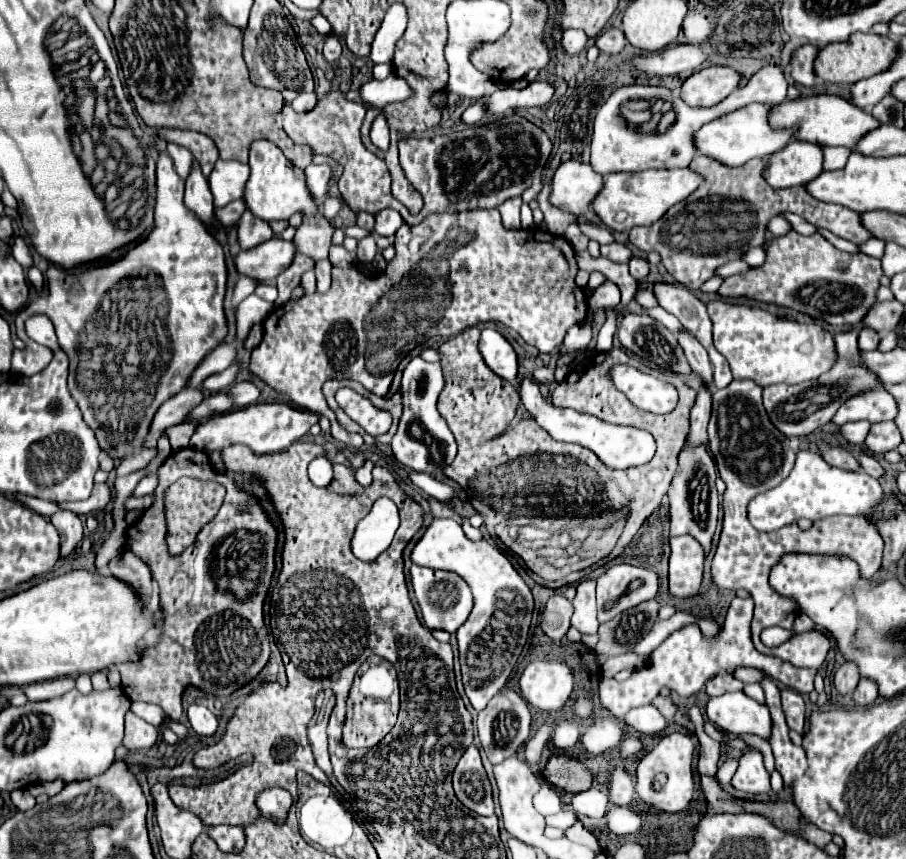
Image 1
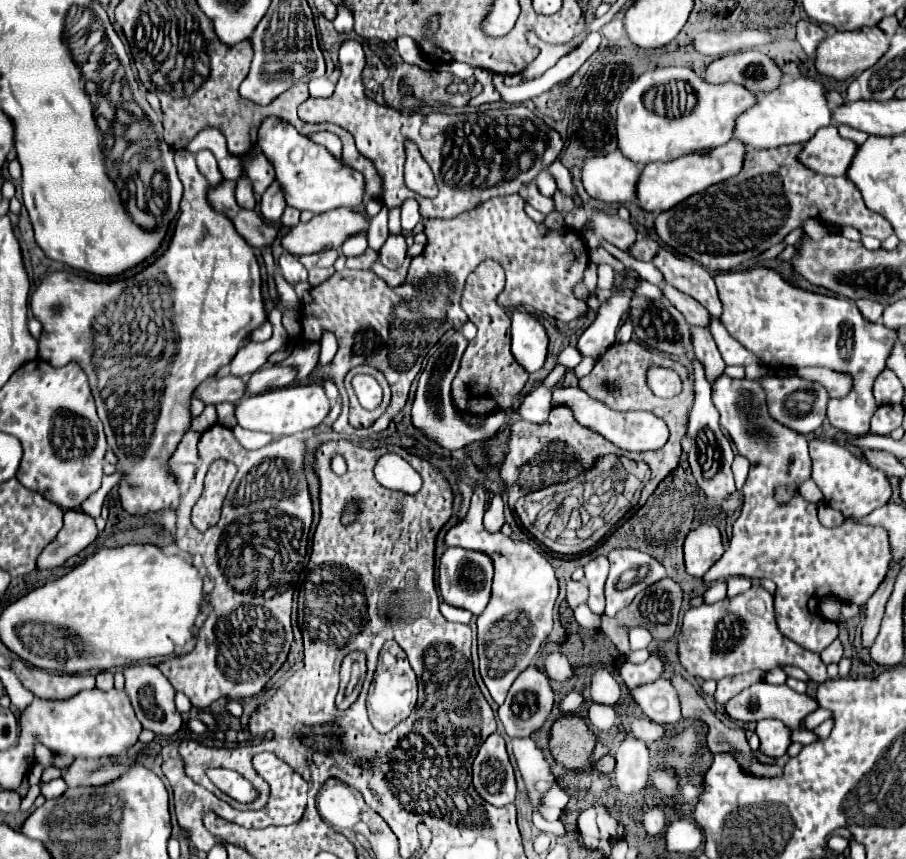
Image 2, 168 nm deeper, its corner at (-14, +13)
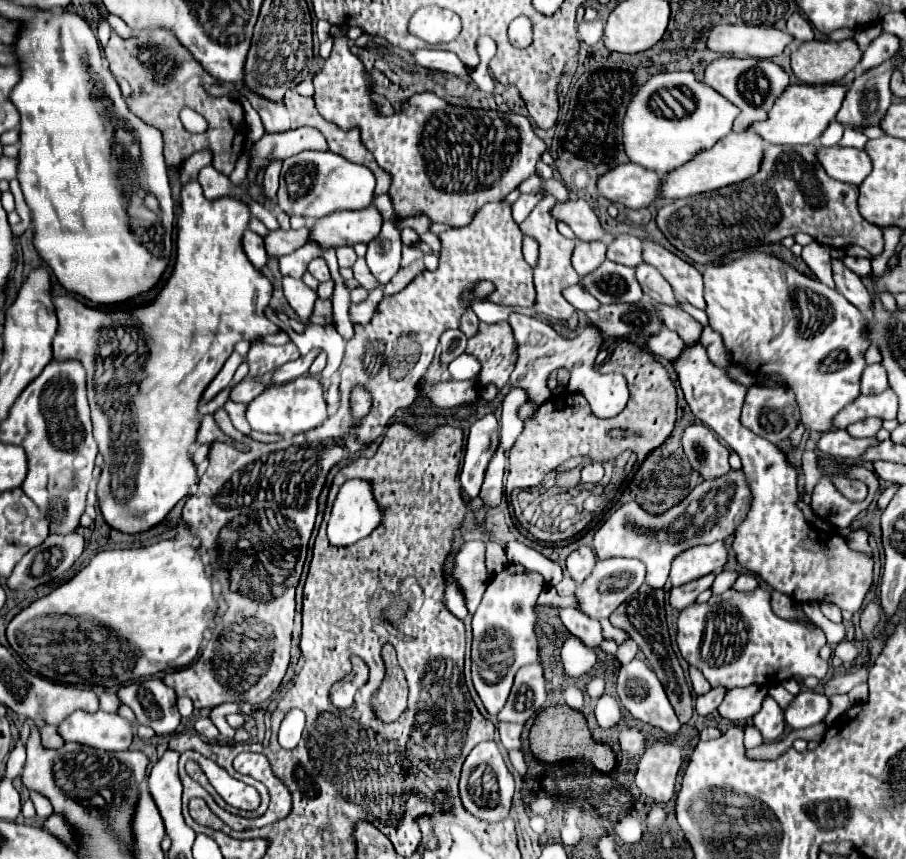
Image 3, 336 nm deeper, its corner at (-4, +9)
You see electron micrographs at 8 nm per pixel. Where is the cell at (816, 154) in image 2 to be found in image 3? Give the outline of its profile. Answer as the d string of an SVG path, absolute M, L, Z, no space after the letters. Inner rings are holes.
M820 148L818 162L822 162L824 170L840 182L860 186L864 178L872 172L872 162L864 150L856 148Z

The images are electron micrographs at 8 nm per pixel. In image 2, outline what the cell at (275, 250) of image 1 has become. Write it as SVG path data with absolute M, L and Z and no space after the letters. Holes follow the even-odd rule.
M336 208L316 214L308 222L298 222L282 236L282 248L294 256L314 254L328 248L340 248L342 242L354 234L364 232L368 222L354 210Z

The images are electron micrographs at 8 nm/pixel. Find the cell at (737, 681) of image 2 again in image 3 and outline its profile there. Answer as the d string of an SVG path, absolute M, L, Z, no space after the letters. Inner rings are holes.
M718 686L718 688L712 688L710 692L698 696L698 698L696 698L696 712L698 712L700 716L708 716L710 712L714 712L714 710L720 706L724 694L726 694L726 688L720 688L720 686Z

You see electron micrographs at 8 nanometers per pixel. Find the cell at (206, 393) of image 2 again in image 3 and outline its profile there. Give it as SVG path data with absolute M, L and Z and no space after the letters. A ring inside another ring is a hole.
M244 378L242 382L234 384L234 390L230 394L230 398L234 402L244 402L244 404L250 404L256 396L260 396L262 392L266 390L266 384L262 384L260 380L254 380L254 378Z

